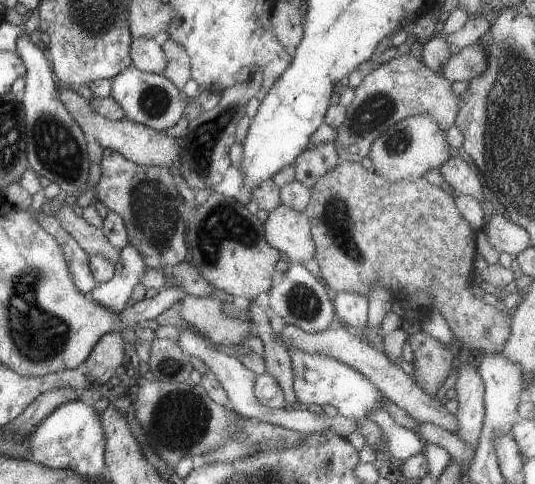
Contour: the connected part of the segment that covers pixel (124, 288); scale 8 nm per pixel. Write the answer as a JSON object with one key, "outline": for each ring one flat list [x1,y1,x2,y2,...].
{"outline":[[127,243,119,251,111,280,89,292,89,298,115,312,121,312,127,306,135,285,142,280,147,270,144,256,137,247]]}

